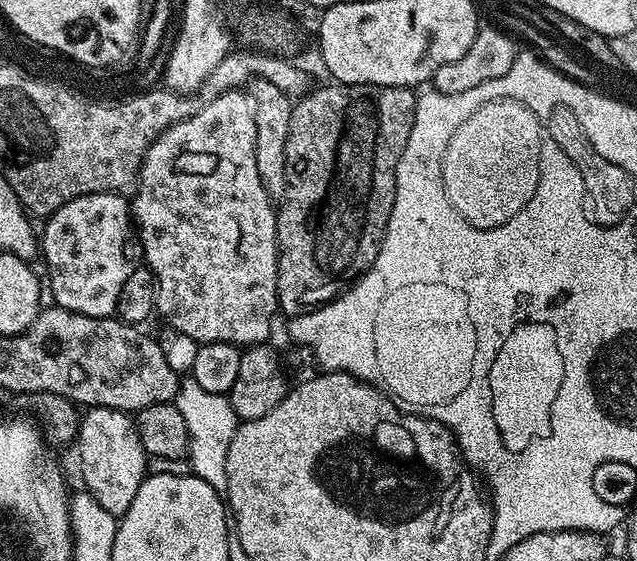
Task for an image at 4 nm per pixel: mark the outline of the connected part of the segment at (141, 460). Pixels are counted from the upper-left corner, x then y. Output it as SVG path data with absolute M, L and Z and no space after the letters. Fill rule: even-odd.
M97 405L89 408L88 413L78 421L78 446L80 445L80 473L84 476L83 488L91 493L106 511L110 511L116 518L123 517L124 513L134 503L134 495L138 495L138 487L144 482L149 458L146 456L140 433L136 430L135 420L123 409L111 409Z

